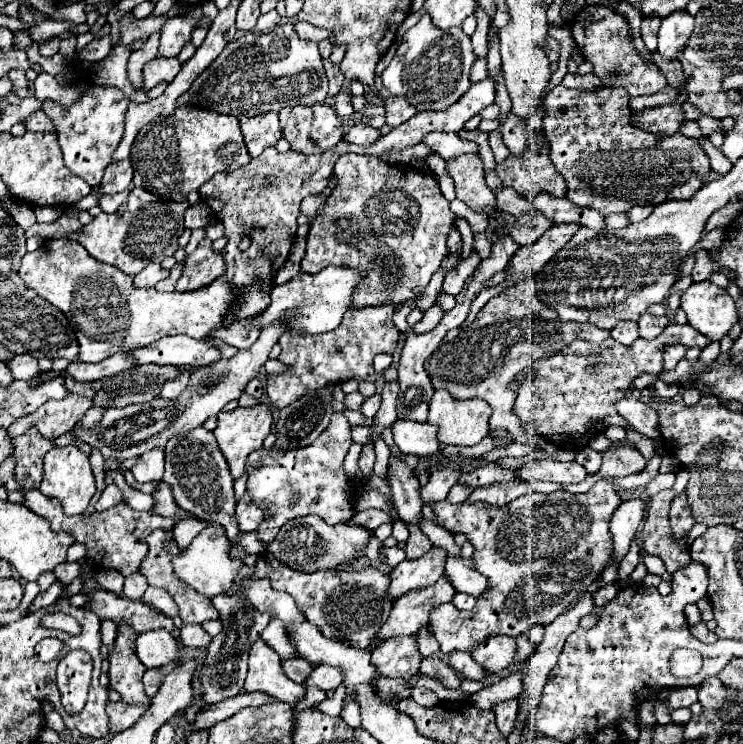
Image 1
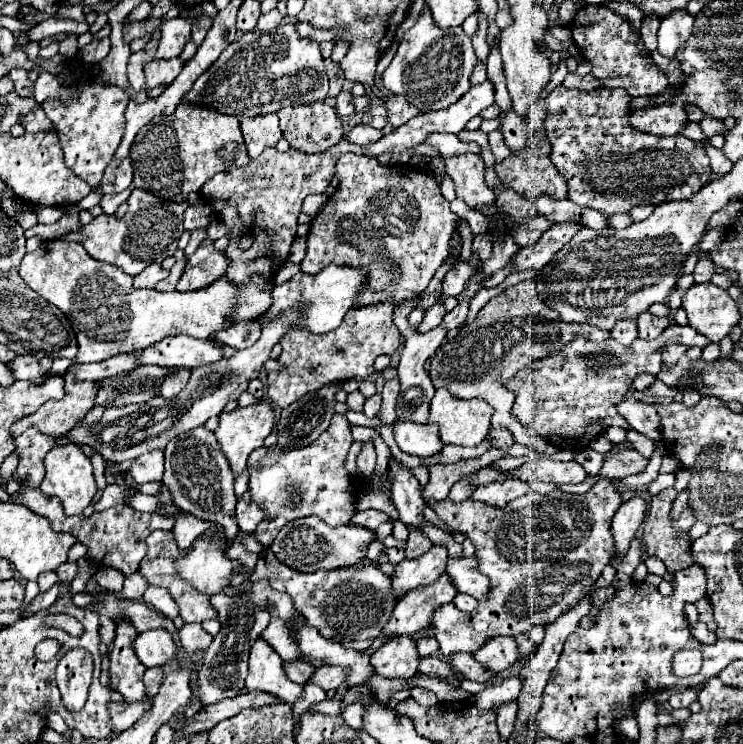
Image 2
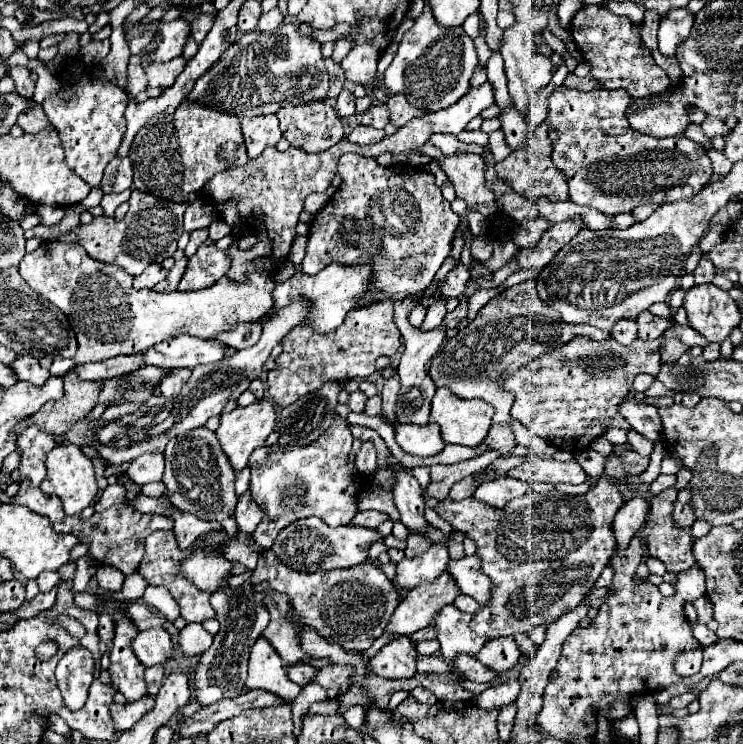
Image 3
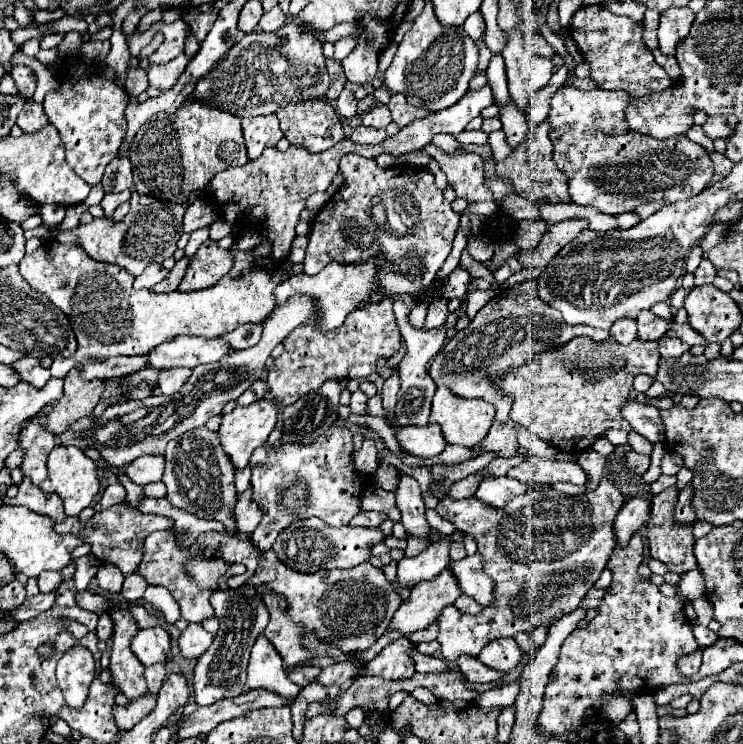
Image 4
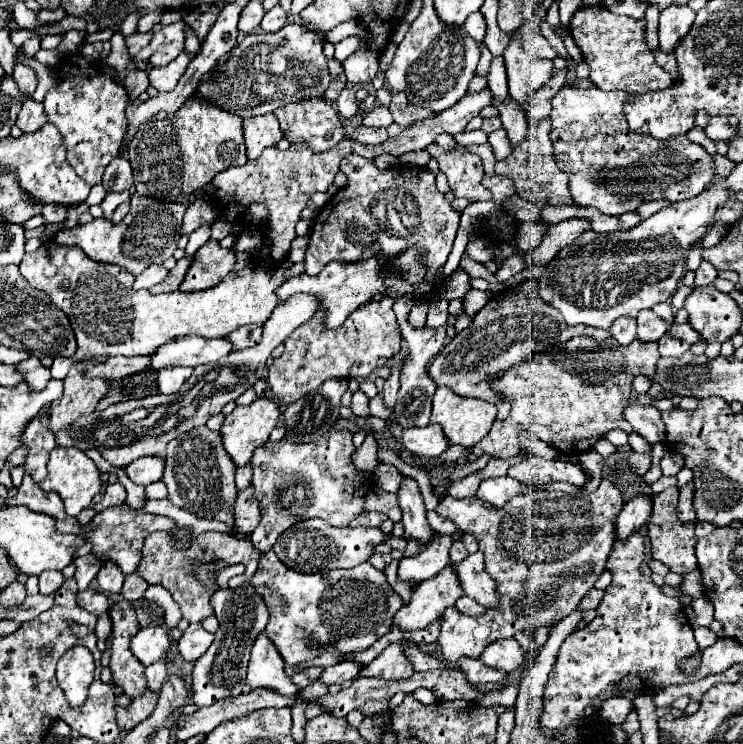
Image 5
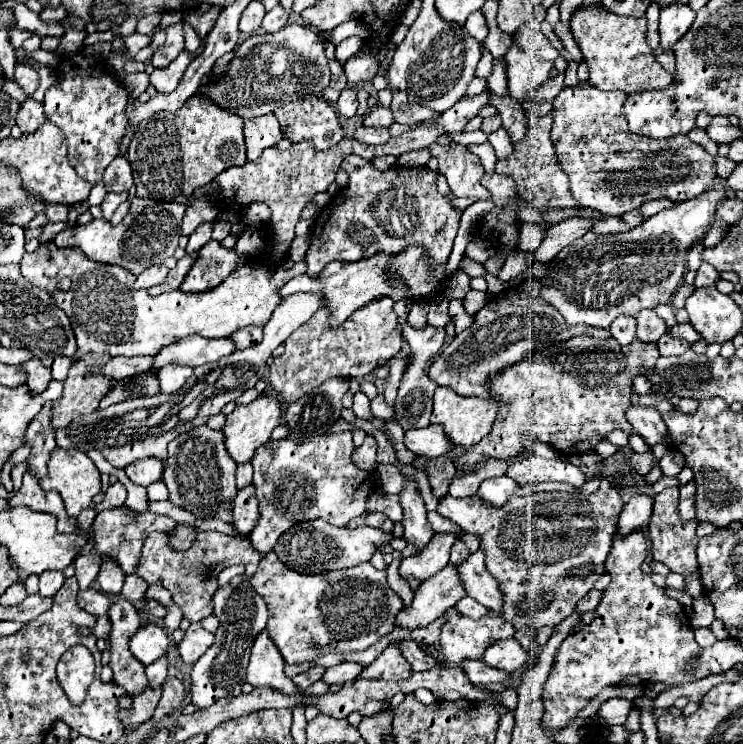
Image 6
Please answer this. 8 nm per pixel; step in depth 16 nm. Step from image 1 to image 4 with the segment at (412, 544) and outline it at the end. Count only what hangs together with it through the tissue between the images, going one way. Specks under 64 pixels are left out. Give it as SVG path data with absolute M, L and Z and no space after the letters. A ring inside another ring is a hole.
M418 537L407 539L407 547L404 550L405 557L417 556L420 552L424 552L430 545L430 540L422 540Z

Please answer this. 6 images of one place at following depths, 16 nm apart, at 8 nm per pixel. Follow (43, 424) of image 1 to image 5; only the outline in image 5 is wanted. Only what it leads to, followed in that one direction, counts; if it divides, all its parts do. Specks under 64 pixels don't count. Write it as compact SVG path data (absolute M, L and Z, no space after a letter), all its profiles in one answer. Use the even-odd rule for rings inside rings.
M80 362L72 366L68 376L64 378L64 396L58 402L52 402L48 408L48 428L50 432L62 432L80 416L92 414L96 404L106 392L104 378L82 378L82 370L88 362Z

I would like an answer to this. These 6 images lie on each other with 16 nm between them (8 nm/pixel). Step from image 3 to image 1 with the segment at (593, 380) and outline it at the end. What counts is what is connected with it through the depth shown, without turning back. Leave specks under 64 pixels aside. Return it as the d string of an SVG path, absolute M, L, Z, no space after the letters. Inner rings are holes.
M670 322L654 340L638 338L632 346L616 344L612 338L606 338L600 344L574 340L552 358L532 364L532 372L526 374L524 382L520 386L514 384L518 394L514 412L522 422L532 422L552 444L566 450L580 450L604 428L612 424L622 428L628 426L614 408L616 400L626 394L638 374L659 374L662 371L664 346L672 342L684 344L686 348L706 348L710 344L708 336L702 336L690 324L676 322Z

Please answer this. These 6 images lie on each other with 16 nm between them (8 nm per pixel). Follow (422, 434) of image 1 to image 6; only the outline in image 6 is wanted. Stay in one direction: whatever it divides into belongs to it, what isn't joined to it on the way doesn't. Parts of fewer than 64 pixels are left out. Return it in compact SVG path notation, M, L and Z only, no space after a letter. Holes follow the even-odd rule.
M430 424L426 428L412 428L404 432L404 446L416 456L438 458L452 448L440 424Z

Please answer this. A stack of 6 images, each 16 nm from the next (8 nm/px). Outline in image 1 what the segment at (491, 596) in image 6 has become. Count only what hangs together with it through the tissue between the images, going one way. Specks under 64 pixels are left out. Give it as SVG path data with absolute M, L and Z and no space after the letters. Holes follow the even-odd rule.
M448 556L446 558L446 572L444 576L448 582L456 588L456 592L466 592L472 596L480 596L486 588L484 576L474 568L472 560L462 560L460 556Z

